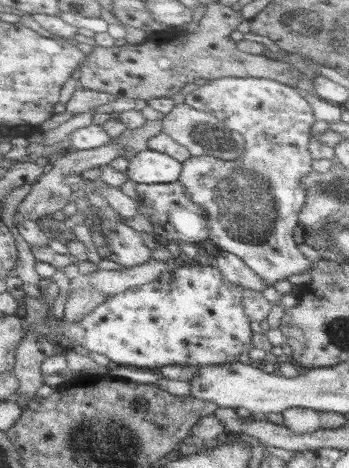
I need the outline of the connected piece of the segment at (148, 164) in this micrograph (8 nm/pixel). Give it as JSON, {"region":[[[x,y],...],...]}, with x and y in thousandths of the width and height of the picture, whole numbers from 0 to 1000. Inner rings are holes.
{"region":[[[424,318],[372,344],[367,372],[407,393],[493,393],[519,385],[527,348],[484,329]]]}

